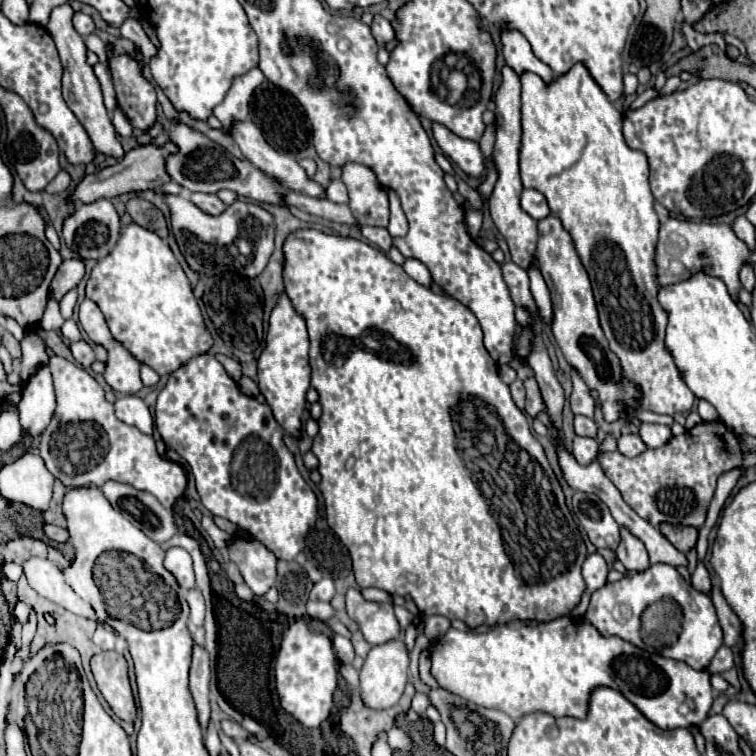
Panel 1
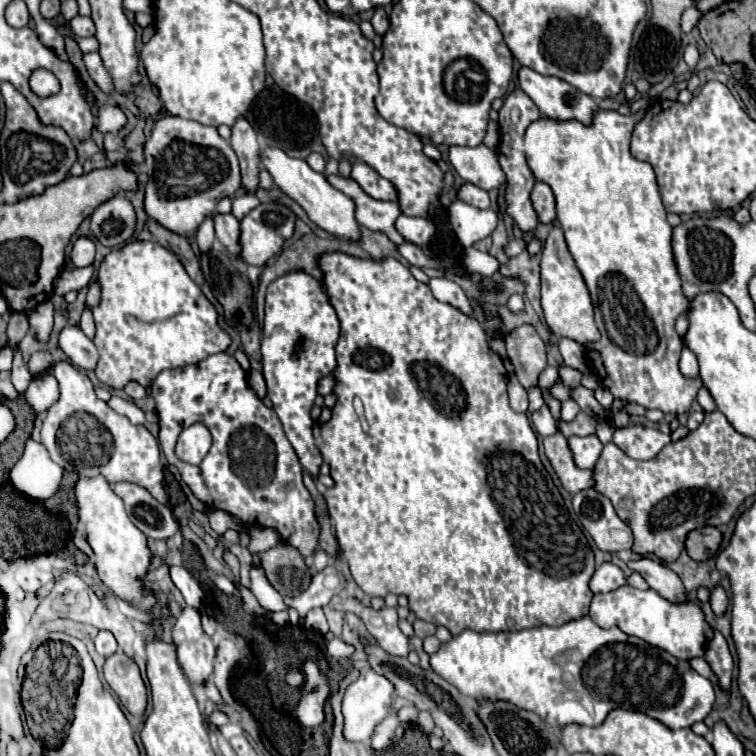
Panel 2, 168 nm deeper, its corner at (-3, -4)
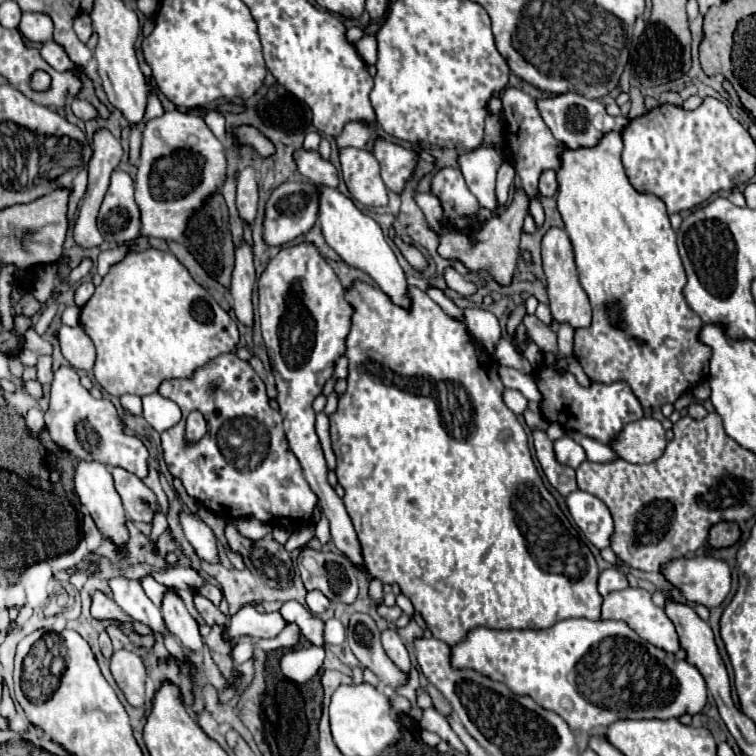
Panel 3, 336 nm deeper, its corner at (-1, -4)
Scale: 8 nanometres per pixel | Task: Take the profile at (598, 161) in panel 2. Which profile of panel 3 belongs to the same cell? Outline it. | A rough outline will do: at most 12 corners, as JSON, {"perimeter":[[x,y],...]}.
{"perimeter":[[622,135],[562,145],[574,357],[644,409],[708,377],[666,205]]}

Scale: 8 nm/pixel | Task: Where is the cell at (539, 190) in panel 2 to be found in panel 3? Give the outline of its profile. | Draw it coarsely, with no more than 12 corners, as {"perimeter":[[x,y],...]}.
{"perimeter":[[544,171],[538,187],[542,197],[554,197],[556,173]]}

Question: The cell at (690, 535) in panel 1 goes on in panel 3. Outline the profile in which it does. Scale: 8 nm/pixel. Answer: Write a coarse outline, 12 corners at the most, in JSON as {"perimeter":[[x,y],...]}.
{"perimeter":[[720,521],[710,527],[712,549],[730,547],[740,537],[736,523]]}

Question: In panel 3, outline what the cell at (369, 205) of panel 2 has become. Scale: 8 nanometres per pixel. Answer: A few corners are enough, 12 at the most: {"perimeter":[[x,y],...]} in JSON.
{"perimeter":[[300,149],[296,165],[302,177],[338,187],[338,171],[318,151]]}

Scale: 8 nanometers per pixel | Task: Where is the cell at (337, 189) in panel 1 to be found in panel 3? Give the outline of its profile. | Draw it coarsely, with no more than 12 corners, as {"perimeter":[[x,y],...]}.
{"perimeter":[[348,123],[336,137],[338,149],[364,149],[374,129],[366,123]]}

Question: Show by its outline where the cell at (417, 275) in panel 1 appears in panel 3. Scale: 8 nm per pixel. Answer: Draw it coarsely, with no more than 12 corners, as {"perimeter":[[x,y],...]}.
{"perimeter":[[462,309],[464,323],[478,345],[492,355],[502,335],[490,311]]}

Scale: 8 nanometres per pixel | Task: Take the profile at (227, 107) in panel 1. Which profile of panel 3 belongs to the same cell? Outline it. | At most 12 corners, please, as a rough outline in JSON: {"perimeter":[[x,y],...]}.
{"perimeter":[[246,165],[238,177],[236,205],[248,223],[256,217],[256,171]]}

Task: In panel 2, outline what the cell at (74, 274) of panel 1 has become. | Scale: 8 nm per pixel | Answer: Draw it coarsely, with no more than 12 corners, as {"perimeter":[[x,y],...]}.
{"perimeter":[[78,237],[70,253],[74,267],[86,267],[94,261],[94,241]]}

